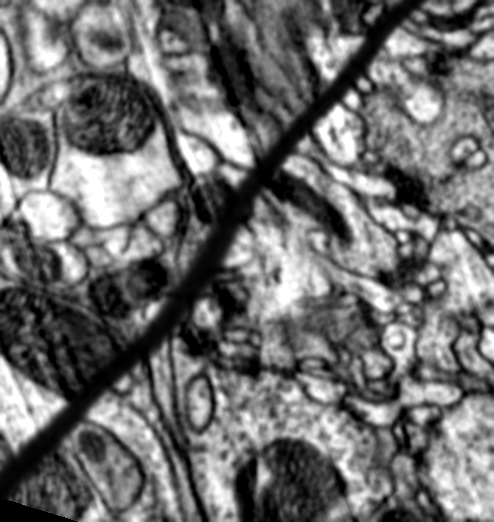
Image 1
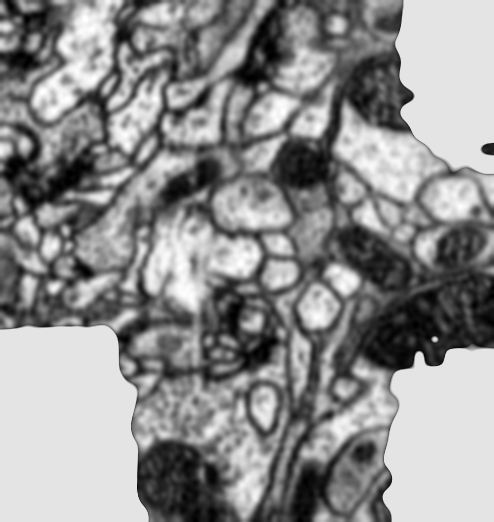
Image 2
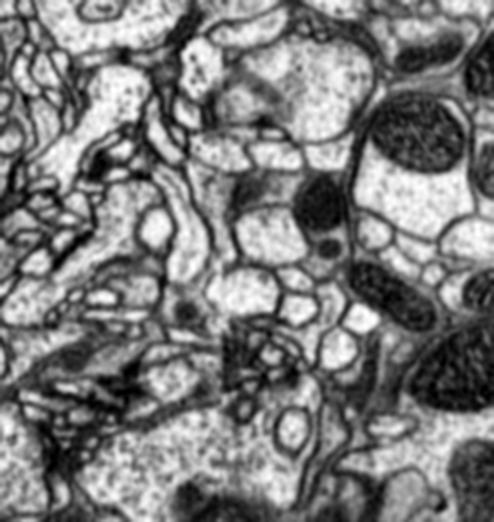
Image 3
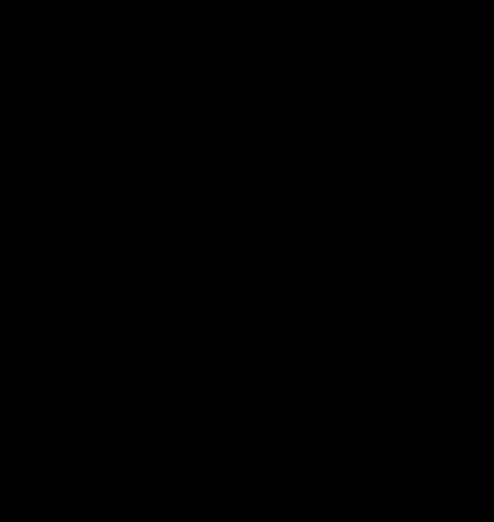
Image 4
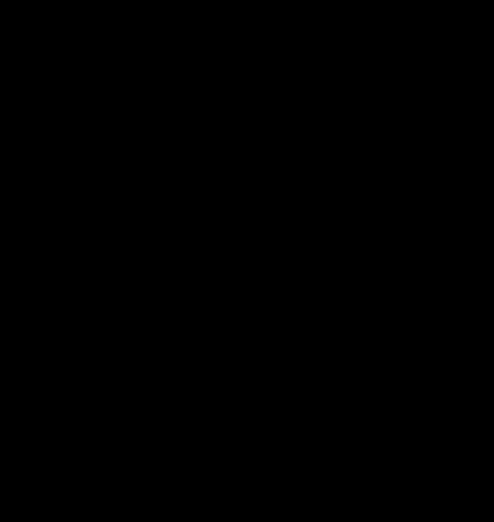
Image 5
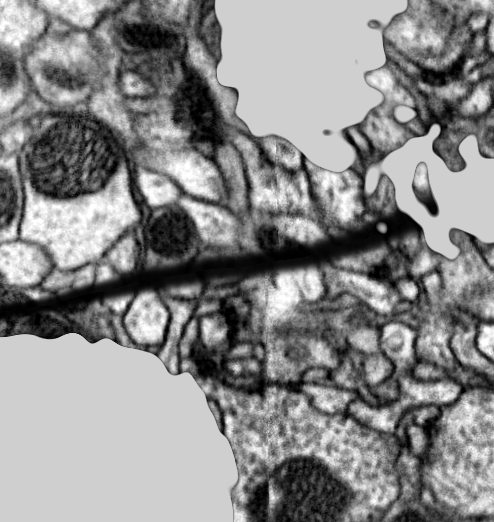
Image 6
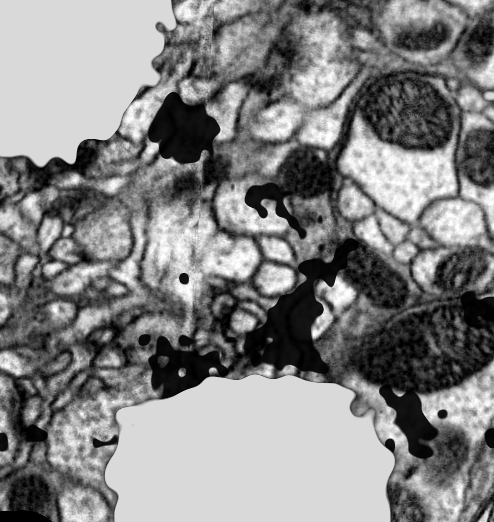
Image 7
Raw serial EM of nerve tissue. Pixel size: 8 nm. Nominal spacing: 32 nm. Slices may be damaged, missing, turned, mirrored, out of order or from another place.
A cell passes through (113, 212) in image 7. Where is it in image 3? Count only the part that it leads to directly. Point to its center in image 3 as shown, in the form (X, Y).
(139, 289)

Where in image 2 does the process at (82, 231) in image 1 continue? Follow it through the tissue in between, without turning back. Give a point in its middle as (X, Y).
(415, 215)

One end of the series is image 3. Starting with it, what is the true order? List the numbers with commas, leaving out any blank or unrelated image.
3, 7, 2, 6, 1

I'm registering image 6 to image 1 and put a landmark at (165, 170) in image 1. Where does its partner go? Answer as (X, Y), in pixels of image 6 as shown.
(125, 207)

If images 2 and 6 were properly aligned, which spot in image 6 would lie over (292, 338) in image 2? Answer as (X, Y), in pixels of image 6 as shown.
(174, 351)

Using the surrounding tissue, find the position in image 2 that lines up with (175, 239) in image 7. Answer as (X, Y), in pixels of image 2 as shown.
(175, 244)

